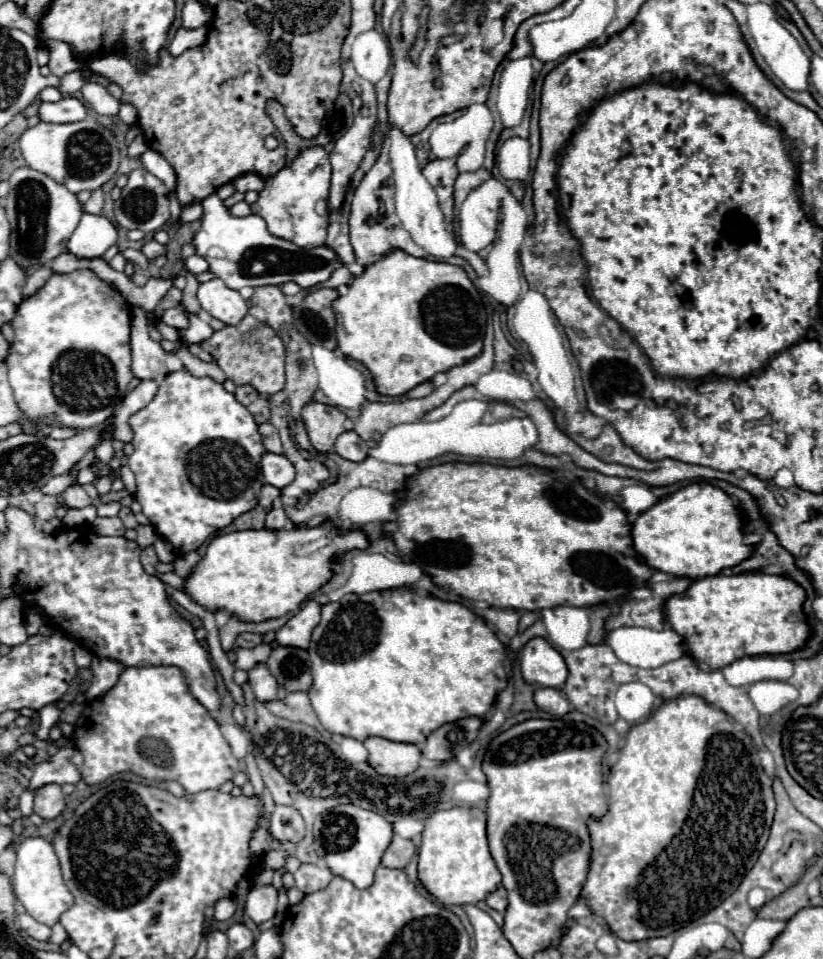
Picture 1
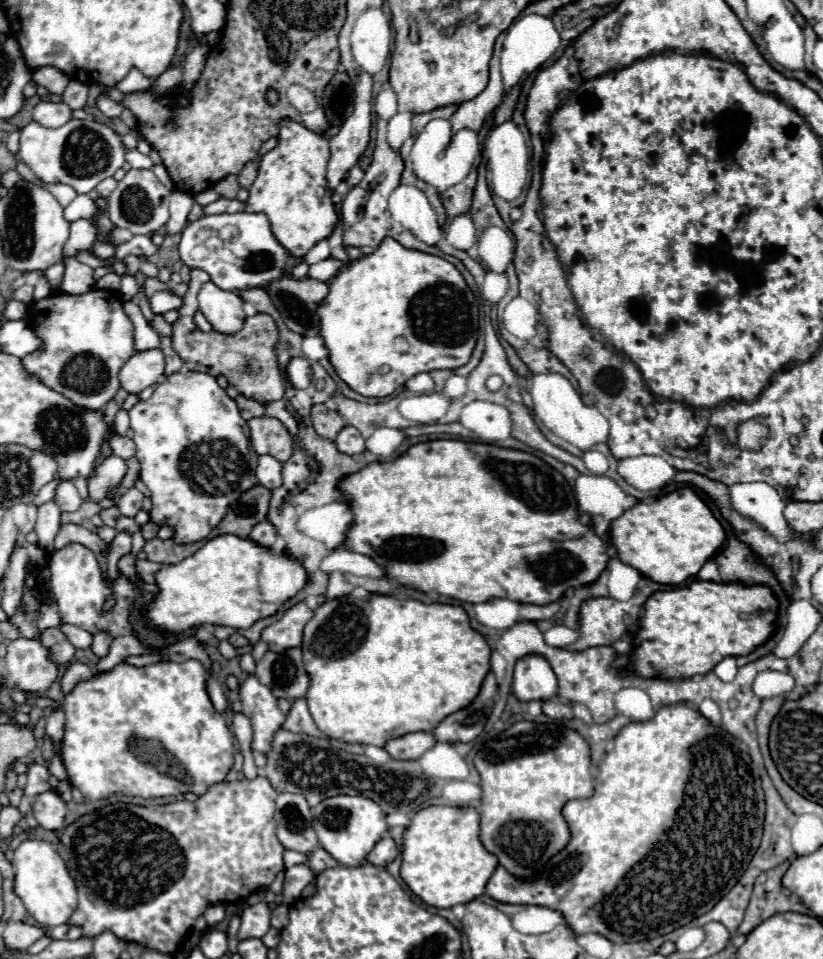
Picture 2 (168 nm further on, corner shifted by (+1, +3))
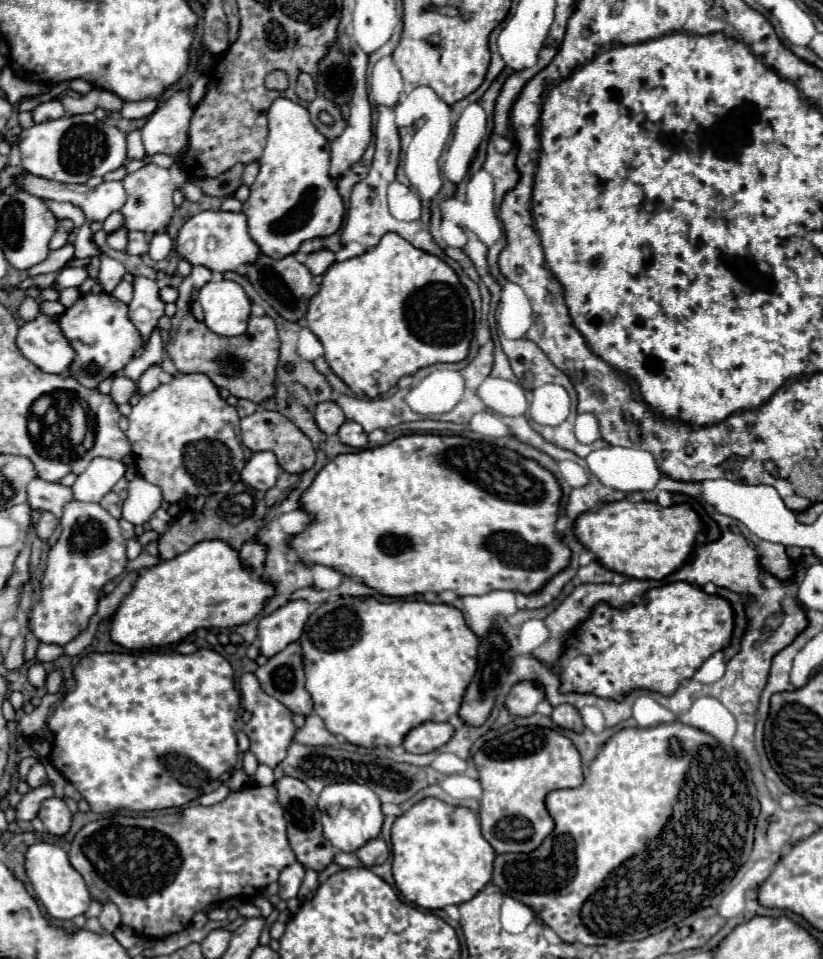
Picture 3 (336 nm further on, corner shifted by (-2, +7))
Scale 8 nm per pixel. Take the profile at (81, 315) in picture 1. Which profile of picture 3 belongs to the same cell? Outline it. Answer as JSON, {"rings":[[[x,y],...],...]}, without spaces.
{"rings":[[[109,293],[85,295],[59,319],[59,327],[77,351],[69,373],[85,387],[95,389],[105,377],[121,371],[141,347],[141,335],[127,317],[127,305]]]}

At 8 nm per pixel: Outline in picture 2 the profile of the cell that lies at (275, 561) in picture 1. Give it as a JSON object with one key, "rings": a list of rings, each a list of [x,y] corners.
{"rings":[[[218,535],[214,539],[208,539],[206,545],[202,545],[194,555],[186,557],[184,561],[160,569],[156,573],[156,583],[160,587],[160,593],[148,607],[146,619],[150,625],[156,625],[158,629],[170,633],[180,633],[188,627],[204,623],[248,629],[256,621],[276,615],[282,605],[308,583],[308,571],[304,569],[304,565],[300,565],[300,561],[296,561],[296,557],[286,551],[274,553],[272,549],[260,549],[260,545],[256,545],[250,537],[244,539],[236,535]]]}

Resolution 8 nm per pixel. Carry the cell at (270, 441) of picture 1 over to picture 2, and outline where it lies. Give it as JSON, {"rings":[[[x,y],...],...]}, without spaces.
{"rings":[[[256,417],[248,425],[252,429],[250,441],[258,455],[272,455],[278,461],[286,461],[292,455],[292,437],[278,419]]]}

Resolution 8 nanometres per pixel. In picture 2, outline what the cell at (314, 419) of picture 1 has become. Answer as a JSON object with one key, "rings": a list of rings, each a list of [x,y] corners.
{"rings":[[[314,405],[310,415],[312,415],[312,425],[314,425],[316,433],[324,439],[334,441],[336,435],[340,433],[340,429],[344,427],[340,413],[334,409],[328,409],[326,405]]]}

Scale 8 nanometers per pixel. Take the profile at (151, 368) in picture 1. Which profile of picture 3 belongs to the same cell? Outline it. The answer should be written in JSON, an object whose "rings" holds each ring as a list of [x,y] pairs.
{"rings":[[[115,377],[109,395],[115,401],[115,405],[123,405],[123,403],[129,401],[129,397],[133,395],[135,389],[137,389],[137,383],[135,381],[131,381],[127,377]]]}

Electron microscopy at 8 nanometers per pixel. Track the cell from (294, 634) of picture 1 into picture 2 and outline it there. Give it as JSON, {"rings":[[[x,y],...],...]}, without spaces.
{"rings":[[[296,603],[290,607],[282,619],[272,623],[262,631],[262,641],[268,643],[270,651],[282,653],[284,649],[300,647],[304,625],[312,619],[312,609],[306,603]]]}

